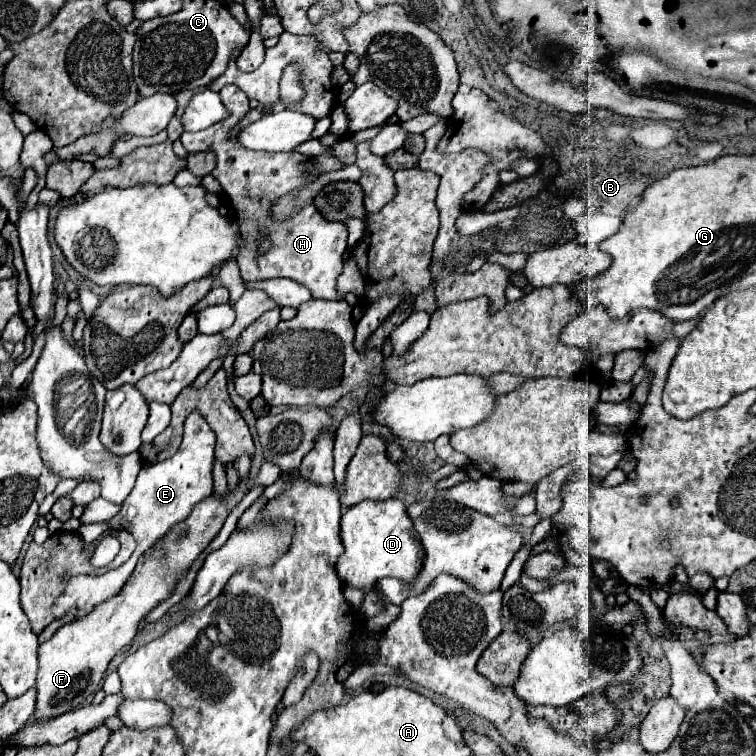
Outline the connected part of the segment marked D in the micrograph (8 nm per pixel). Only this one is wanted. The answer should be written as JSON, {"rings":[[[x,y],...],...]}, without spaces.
{"rings":[[[391,498],[383,502],[363,500],[341,516],[341,538],[345,552],[337,560],[337,572],[345,586],[371,590],[379,578],[391,576],[403,584],[411,584],[421,572],[423,544],[413,532],[411,518],[401,500]]]}

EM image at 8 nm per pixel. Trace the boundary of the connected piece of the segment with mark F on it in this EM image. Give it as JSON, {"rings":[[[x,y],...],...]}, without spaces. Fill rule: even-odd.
{"rings":[[[215,496],[199,502],[187,520],[183,520],[171,534],[165,536],[161,548],[143,556],[125,584],[119,596],[99,604],[91,614],[83,614],[71,624],[63,624],[51,640],[39,646],[39,670],[37,670],[37,704],[35,718],[51,718],[75,710],[89,694],[97,690],[107,664],[111,658],[127,646],[137,634],[139,622],[155,608],[159,602],[167,600],[177,582],[185,578],[193,560],[209,546],[209,542],[219,534],[225,518],[229,516],[227,502]],[[179,528],[185,530],[185,536],[179,536]]]}

